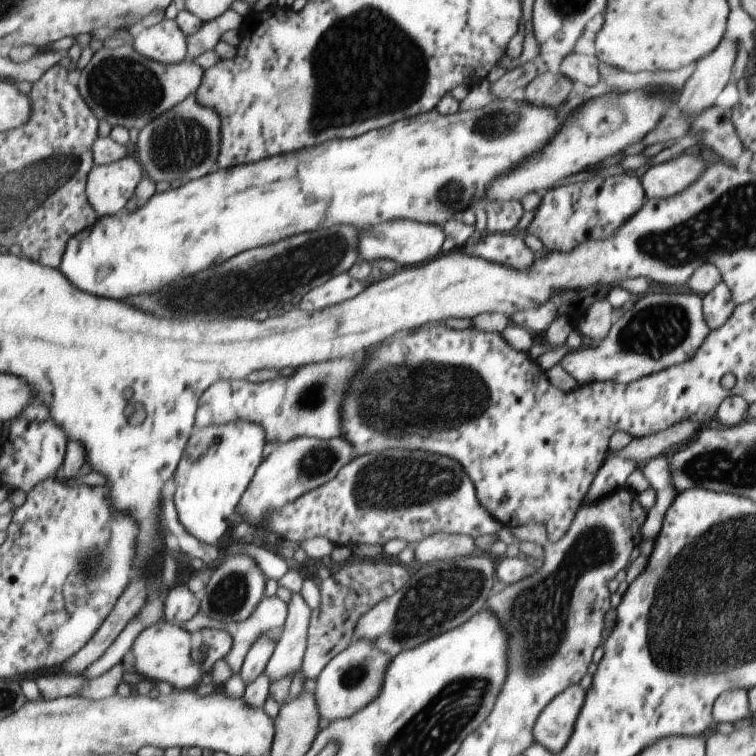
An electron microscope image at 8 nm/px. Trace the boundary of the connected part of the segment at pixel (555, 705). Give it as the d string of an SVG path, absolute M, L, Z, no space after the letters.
M572 685L550 700L537 718L533 730L535 743L542 744L555 755L564 750L586 698L584 689L581 685Z

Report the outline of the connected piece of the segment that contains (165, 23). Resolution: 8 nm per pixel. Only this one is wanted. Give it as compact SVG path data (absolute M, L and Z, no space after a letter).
M176 19L163 20L153 27L145 28L136 39L135 47L148 58L175 65L186 61L188 34Z

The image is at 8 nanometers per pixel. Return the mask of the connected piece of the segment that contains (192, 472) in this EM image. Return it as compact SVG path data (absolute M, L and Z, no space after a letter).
M238 420L224 426L196 430L175 476L175 506L186 529L206 542L220 546L234 526L238 508L262 466L264 428L258 422Z

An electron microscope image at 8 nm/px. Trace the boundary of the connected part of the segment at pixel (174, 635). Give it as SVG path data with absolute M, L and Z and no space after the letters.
M166 618L154 626L150 626L137 637L132 646L134 653L134 667L142 677L152 679L156 684L168 682L174 689L188 690L192 686L198 686L204 676L203 662L194 660L192 656L194 640L192 633L188 632L183 625L174 624Z

